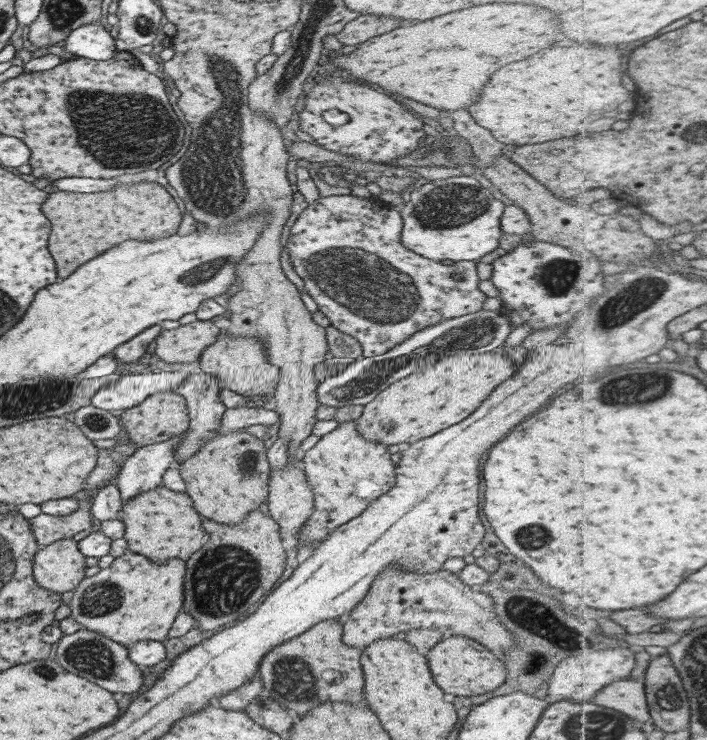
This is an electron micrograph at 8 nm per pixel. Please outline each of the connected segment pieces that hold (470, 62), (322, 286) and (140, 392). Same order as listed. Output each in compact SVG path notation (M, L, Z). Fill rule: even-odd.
M487 4L473 6L467 10L457 10L453 14L443 14L439 18L431 18L427 22L419 22L405 28L395 28L389 34L381 34L377 38L360 42L350 49L332 54L329 66L333 66L347 78L363 84L375 84L387 94L397 94L401 98L411 98L421 102L423 106L431 106L435 110L459 110L475 104L475 98L481 94L487 78L501 66L527 58L531 52L537 52L553 42L553 34L557 28L557 20L551 12L543 8L523 6L523 4Z
M331 195L327 197L319 197L315 202L311 202L309 206L306 206L304 210L297 216L295 224L291 226L289 235L286 240L285 247L288 250L289 263L296 274L303 280L305 284L304 290L307 291L311 299L313 299L317 306L317 311L321 312L325 318L330 322L333 328L353 337L361 347L361 356L365 358L377 356L387 352L387 350L393 348L395 344L407 340L411 334L419 332L428 326L433 324L439 324L443 320L449 320L449 318L457 318L465 314L471 314L481 309L481 304L485 300L486 296L478 289L478 283L480 282L475 272L475 262L473 261L461 261L453 262L451 265L443 265L435 260L429 260L429 258L423 258L411 250L407 250L405 246L401 246L399 242L399 234L402 229L402 219L399 215L399 209L389 204L383 203L381 200L376 201L372 198L359 198L353 195ZM453 274L461 274L461 279L455 280Z
M180 369L159 373L151 371L125 375L116 373L109 378L106 386L99 388L90 398L90 404L101 410L119 413L127 408L133 408L135 404L143 402L151 394L165 392L165 390L176 392L179 384L185 382L189 372L189 369Z

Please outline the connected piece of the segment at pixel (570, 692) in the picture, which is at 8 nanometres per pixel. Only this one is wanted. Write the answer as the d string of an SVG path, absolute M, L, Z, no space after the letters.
M615 647L615 650L593 650L591 654L577 654L563 658L553 669L546 682L545 696L560 700L591 700L603 687L618 681L629 679L637 667L636 653L627 647Z

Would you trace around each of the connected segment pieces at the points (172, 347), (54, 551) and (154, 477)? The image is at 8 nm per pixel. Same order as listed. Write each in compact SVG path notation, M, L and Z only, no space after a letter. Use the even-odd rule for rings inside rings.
M200 321L179 325L175 329L165 330L154 338L153 360L167 364L187 364L198 360L201 352L215 342L215 336L221 330L211 321Z
M71 538L38 547L31 562L35 582L57 595L72 591L85 579L85 557Z
M183 434L171 436L166 442L139 446L123 461L114 484L119 491L121 503L125 504L139 492L147 492L162 482L165 468L175 460L174 453Z

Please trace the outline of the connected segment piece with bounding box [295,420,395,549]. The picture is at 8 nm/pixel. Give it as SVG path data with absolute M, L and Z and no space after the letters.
M356 420L341 422L338 425L329 434L320 436L319 440L310 449L300 453L301 467L313 491L313 510L301 526L301 530L299 530L295 539L305 540L309 544L309 549L319 545L321 539L325 539L326 535L333 529L351 520L351 518L359 516L372 500L375 500L380 494L385 494L395 482L394 465L389 459L390 454L386 445L371 442L371 440L359 435L356 430Z

